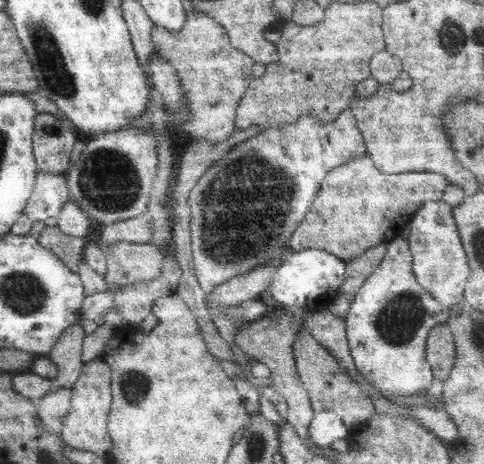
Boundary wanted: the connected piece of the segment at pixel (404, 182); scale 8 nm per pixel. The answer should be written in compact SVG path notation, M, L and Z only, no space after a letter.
M366 154L338 166L326 176L311 209L291 236L291 252L320 249L347 262L404 232L418 208L426 201L442 199L444 188L450 183L442 174L382 174L374 166L375 162Z

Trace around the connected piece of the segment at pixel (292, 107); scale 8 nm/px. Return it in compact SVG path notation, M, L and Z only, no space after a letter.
M332 1L330 6L325 10L325 16L319 23L313 24L312 26L300 26L294 22L288 22L281 26L281 37L275 42L276 49L278 49L278 62L276 64L268 64L266 72L261 77L254 76L252 82L250 82L249 87L246 89L240 104L236 110L236 122L235 129L238 130L248 130L248 128L259 128L257 134L264 134L266 130L272 130L272 128L284 128L288 124L294 124L298 122L302 116L306 114L314 114L319 119L320 122L325 124L332 124L336 122L338 114L342 110L350 108L352 104L352 99L356 97L355 86L363 80L366 80L371 76L370 72L370 60L376 52L380 52L385 49L385 36L383 35L383 30L381 27L381 22L383 19L383 8L380 7L376 1L364 1L364 2L336 2Z

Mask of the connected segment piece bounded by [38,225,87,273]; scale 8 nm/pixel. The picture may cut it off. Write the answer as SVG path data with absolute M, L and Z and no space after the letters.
M58 225L46 227L42 231L39 244L52 251L72 272L79 272L83 251L87 244L85 238L74 238L64 234Z

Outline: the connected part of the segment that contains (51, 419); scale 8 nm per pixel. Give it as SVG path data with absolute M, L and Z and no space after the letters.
M53 388L47 395L34 400L37 413L46 430L61 434L65 414L71 406L72 391L70 388Z

